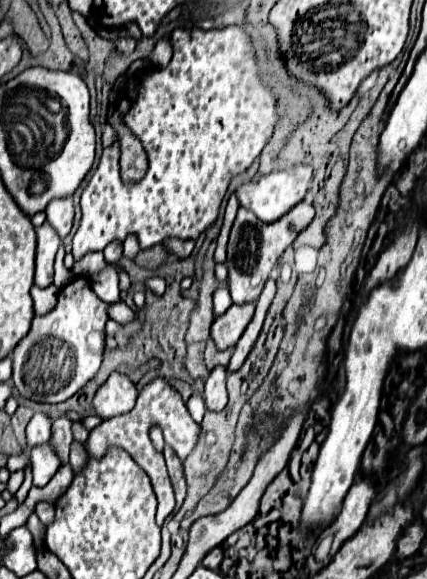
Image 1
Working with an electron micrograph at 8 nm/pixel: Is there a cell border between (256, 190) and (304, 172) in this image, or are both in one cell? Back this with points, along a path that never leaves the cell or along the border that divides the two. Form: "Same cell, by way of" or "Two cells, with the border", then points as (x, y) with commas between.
Same cell, by way of (280, 182)

